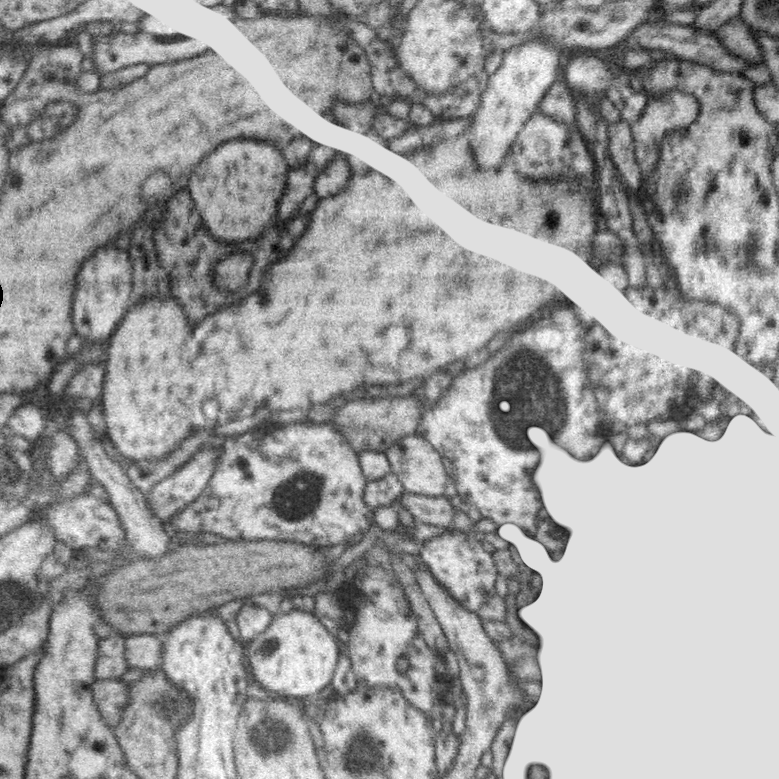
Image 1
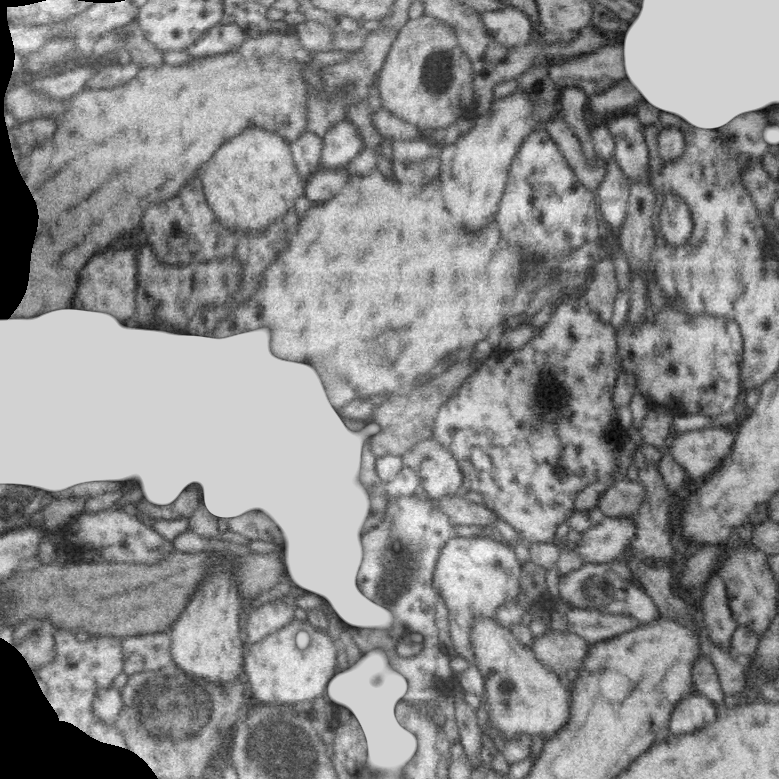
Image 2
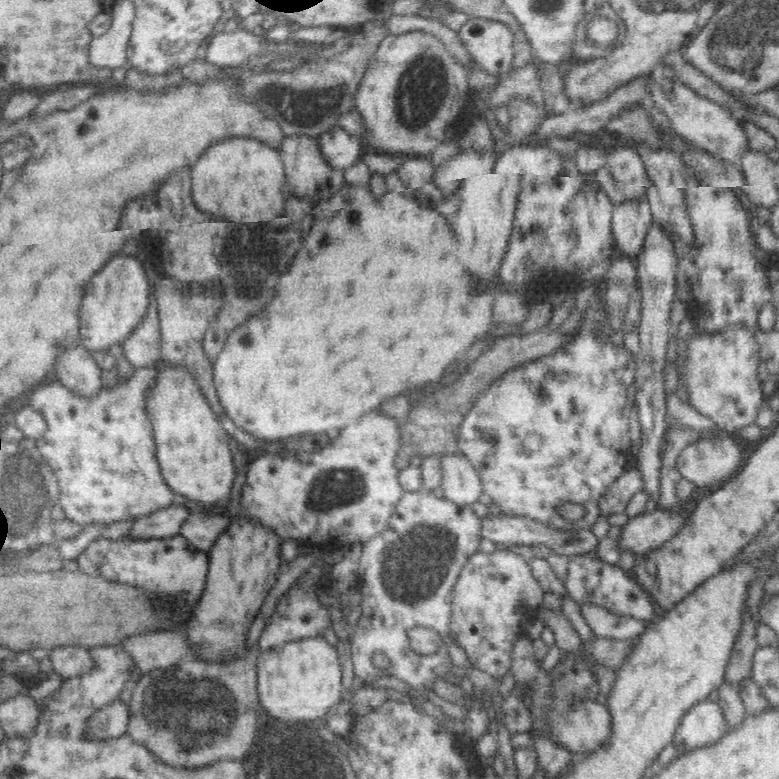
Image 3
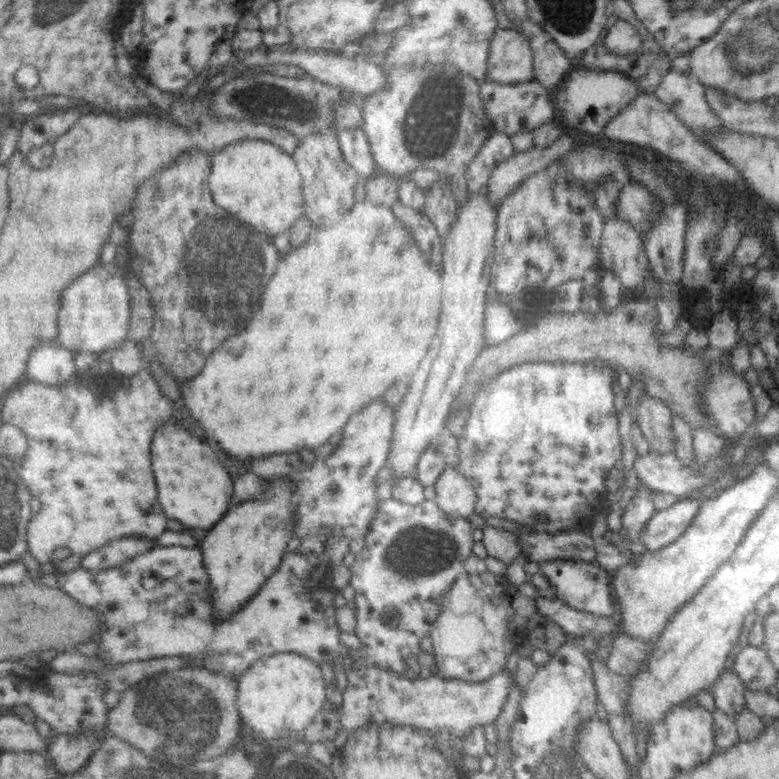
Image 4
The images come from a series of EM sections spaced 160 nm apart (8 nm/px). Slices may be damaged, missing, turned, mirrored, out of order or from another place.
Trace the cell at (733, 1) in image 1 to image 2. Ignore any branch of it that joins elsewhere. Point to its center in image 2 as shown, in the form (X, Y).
(624, 97)

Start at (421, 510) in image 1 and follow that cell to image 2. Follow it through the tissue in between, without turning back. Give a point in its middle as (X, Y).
(460, 510)

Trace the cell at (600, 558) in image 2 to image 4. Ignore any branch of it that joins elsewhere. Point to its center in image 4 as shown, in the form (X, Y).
(666, 526)

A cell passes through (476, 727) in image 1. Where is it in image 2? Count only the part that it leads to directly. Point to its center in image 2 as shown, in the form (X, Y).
(523, 698)

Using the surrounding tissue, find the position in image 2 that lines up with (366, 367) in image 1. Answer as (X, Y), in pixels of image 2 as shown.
(371, 360)

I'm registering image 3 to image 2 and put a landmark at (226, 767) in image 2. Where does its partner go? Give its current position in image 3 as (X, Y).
(241, 766)

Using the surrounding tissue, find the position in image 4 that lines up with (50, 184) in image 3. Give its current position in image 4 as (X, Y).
(65, 183)

